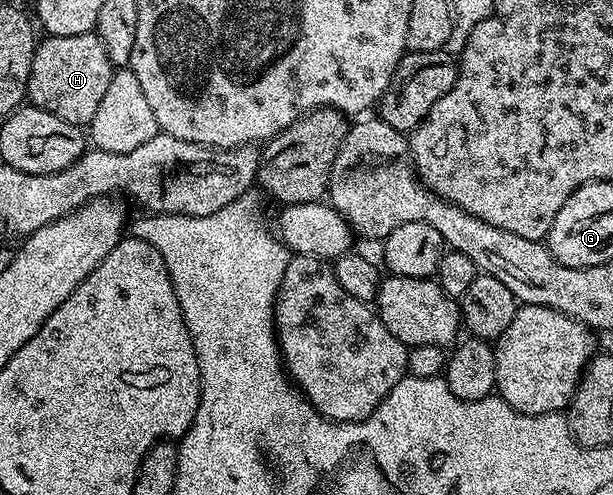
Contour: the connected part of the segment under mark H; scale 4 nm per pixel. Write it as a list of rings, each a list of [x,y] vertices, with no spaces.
[[[93,31],[75,37],[51,35],[42,40],[33,49],[28,102],[68,123],[87,125],[95,117],[115,70],[103,41]]]

